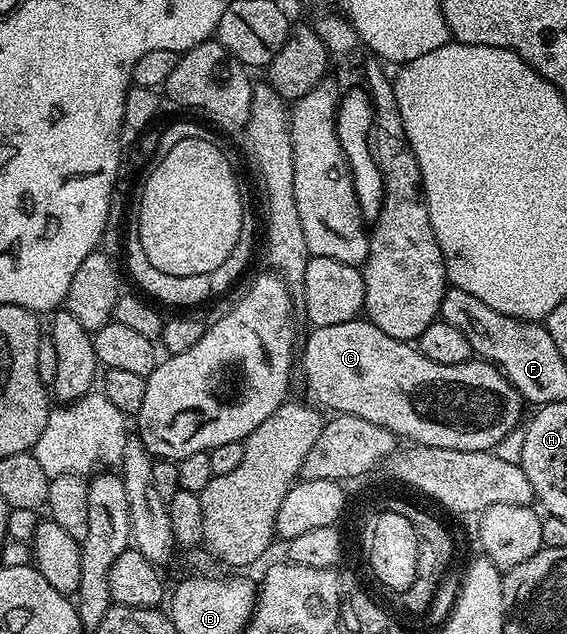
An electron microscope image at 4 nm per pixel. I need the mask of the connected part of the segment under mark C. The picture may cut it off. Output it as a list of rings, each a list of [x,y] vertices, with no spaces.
[[[366,319],[310,331],[303,345],[303,377],[324,410],[369,419],[424,449],[491,451],[519,425],[523,398],[502,371],[485,360],[433,363],[414,344],[385,335]]]

